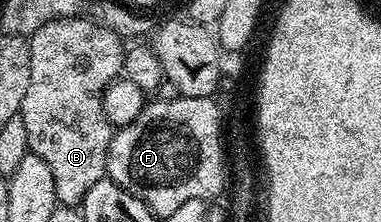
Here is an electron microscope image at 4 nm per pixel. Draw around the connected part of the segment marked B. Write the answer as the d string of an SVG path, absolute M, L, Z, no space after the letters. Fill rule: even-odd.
M85 16L45 22L29 36L29 90L19 107L25 122L30 155L41 158L53 174L59 204L82 205L85 190L104 179L113 126L105 118L103 93L123 71L124 41L113 31Z

